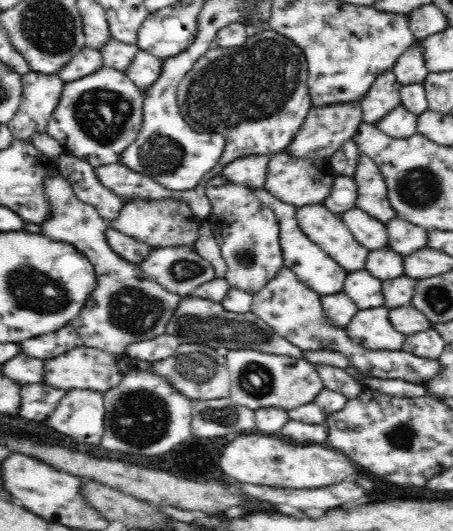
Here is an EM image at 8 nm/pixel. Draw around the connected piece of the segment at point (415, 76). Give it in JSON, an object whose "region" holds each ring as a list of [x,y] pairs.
{"region":[[[416,40],[407,50],[396,58],[393,71],[401,86],[415,83],[423,83],[429,74],[423,59],[423,49]]]}

